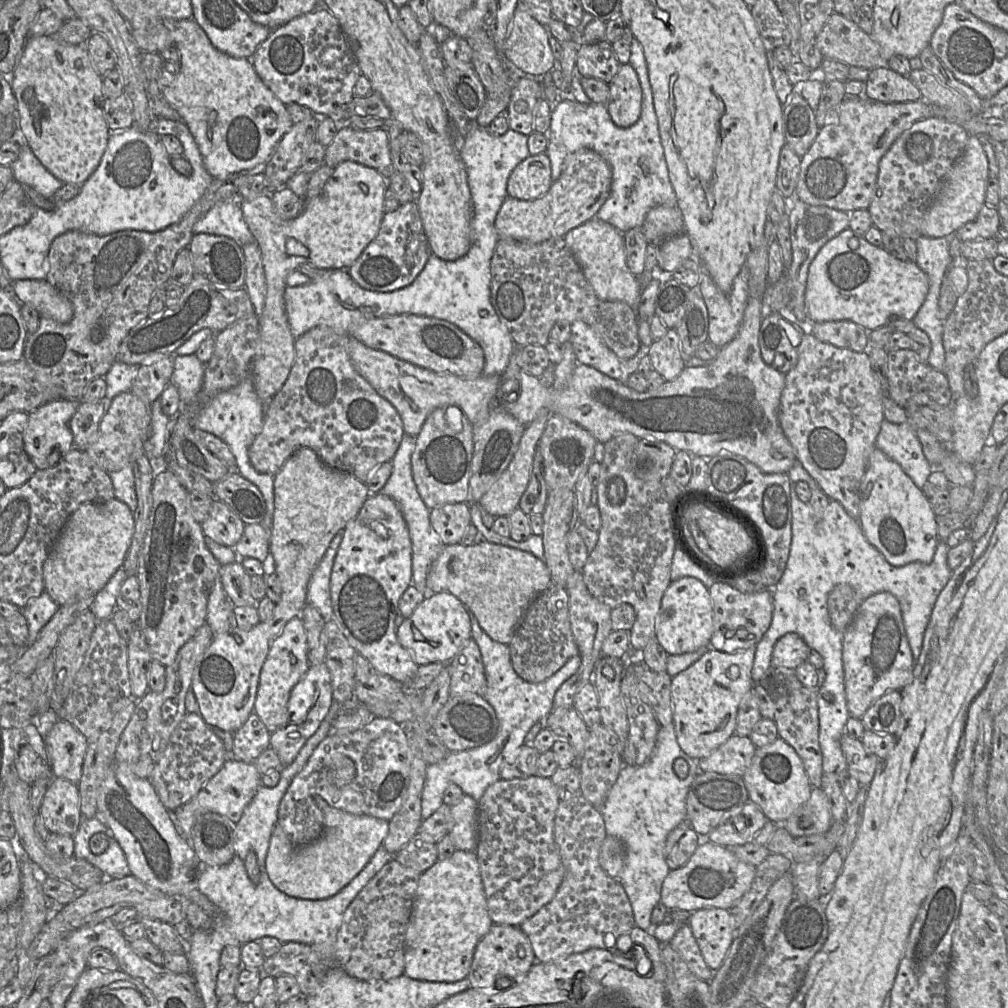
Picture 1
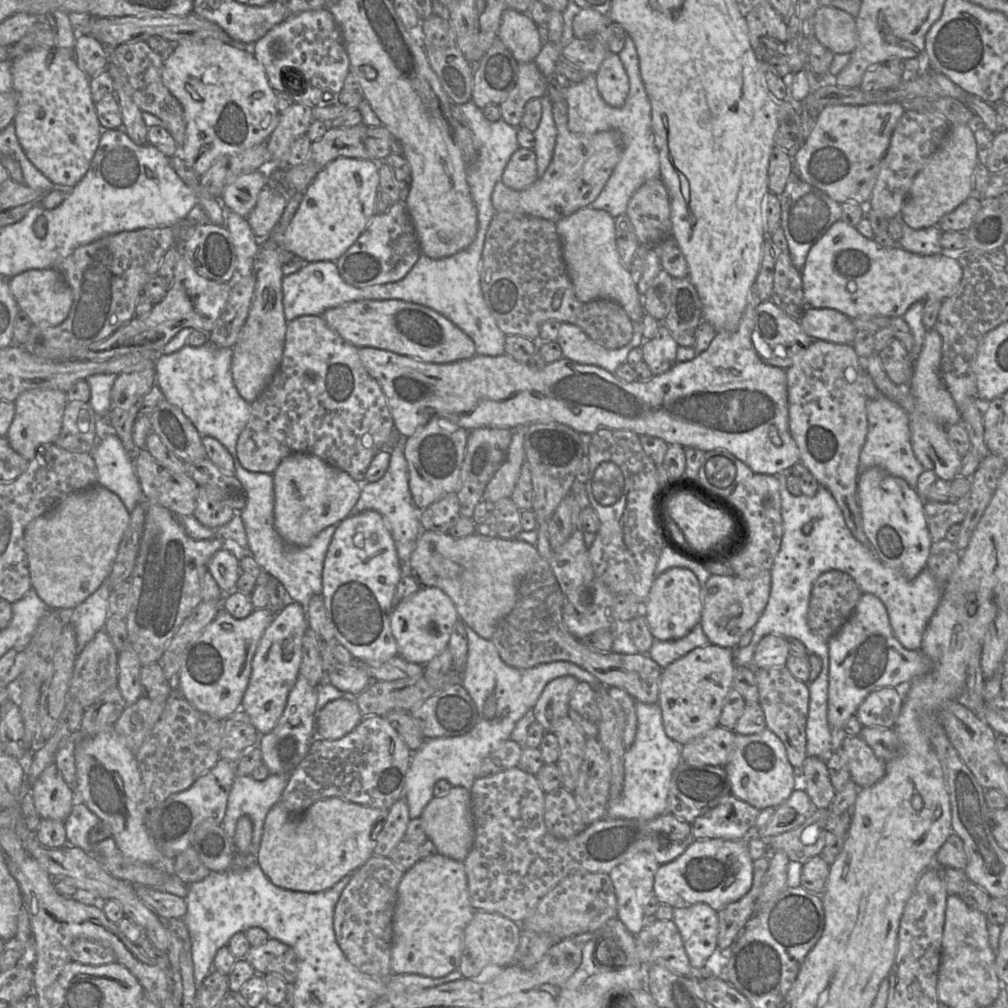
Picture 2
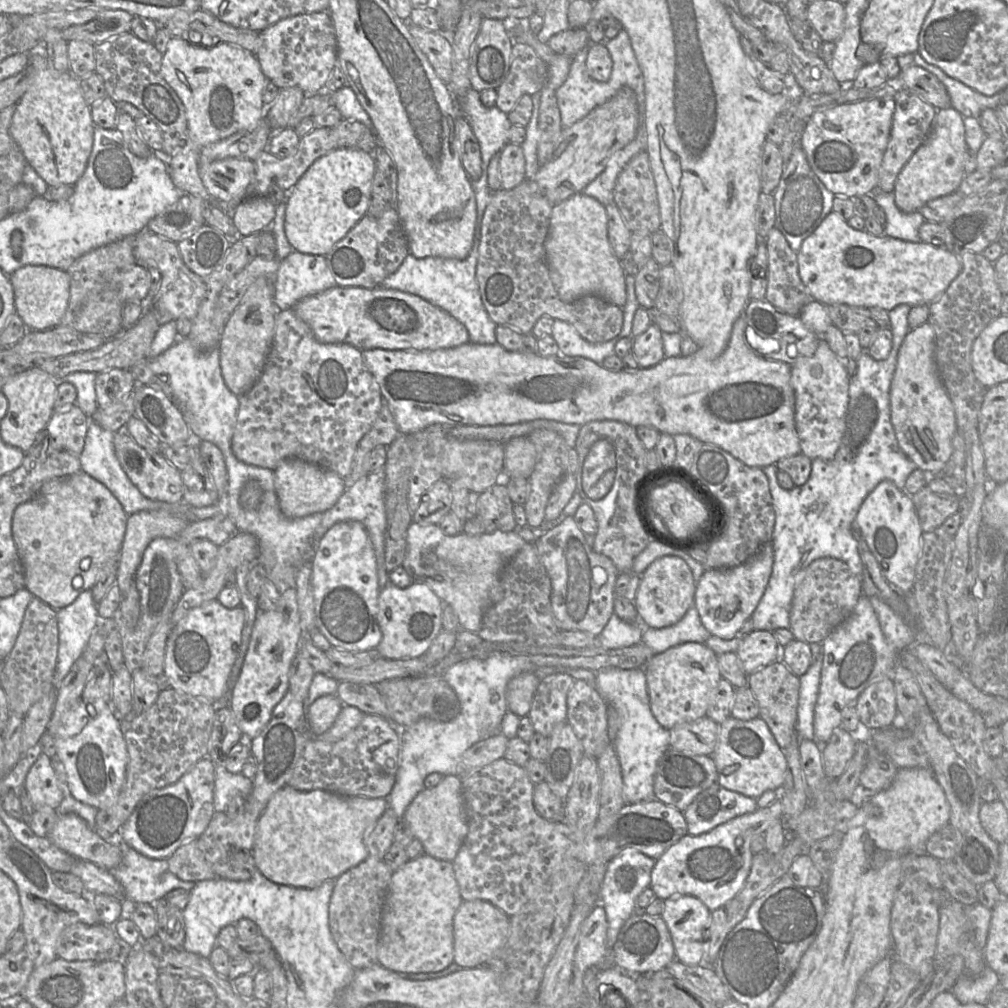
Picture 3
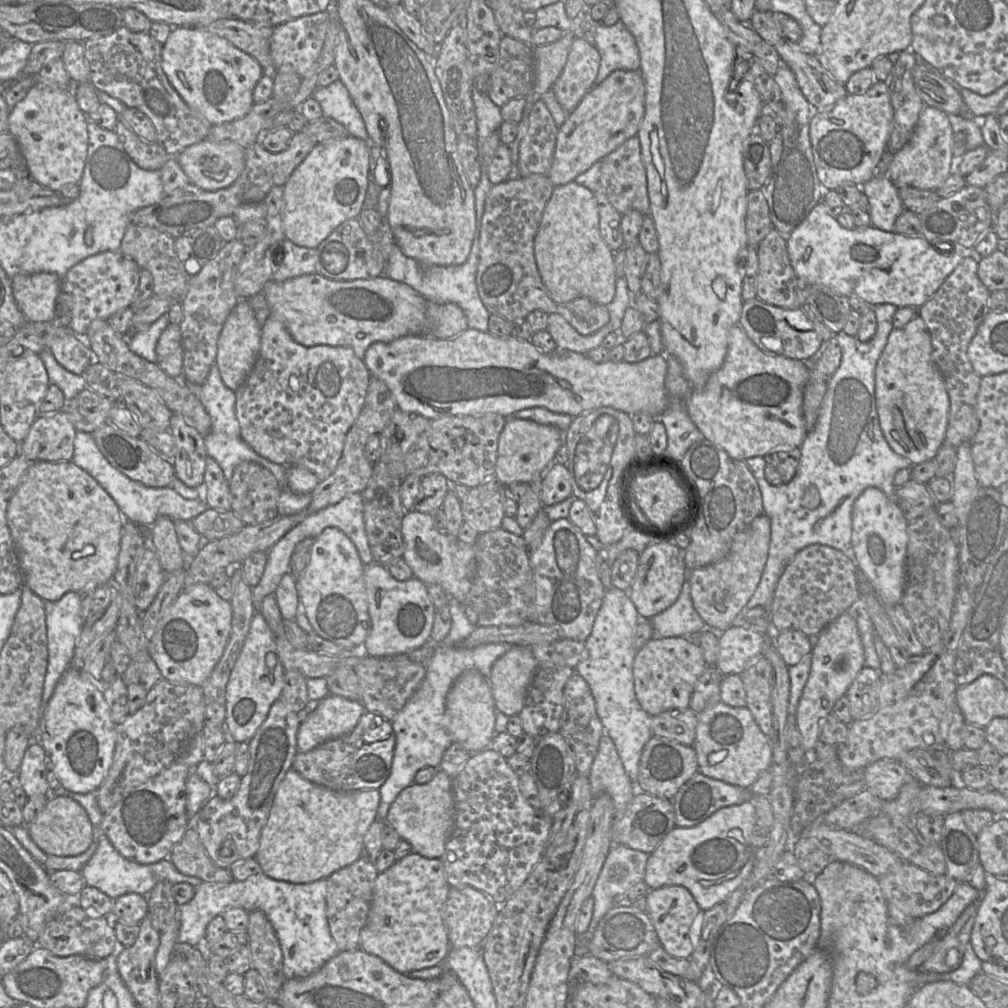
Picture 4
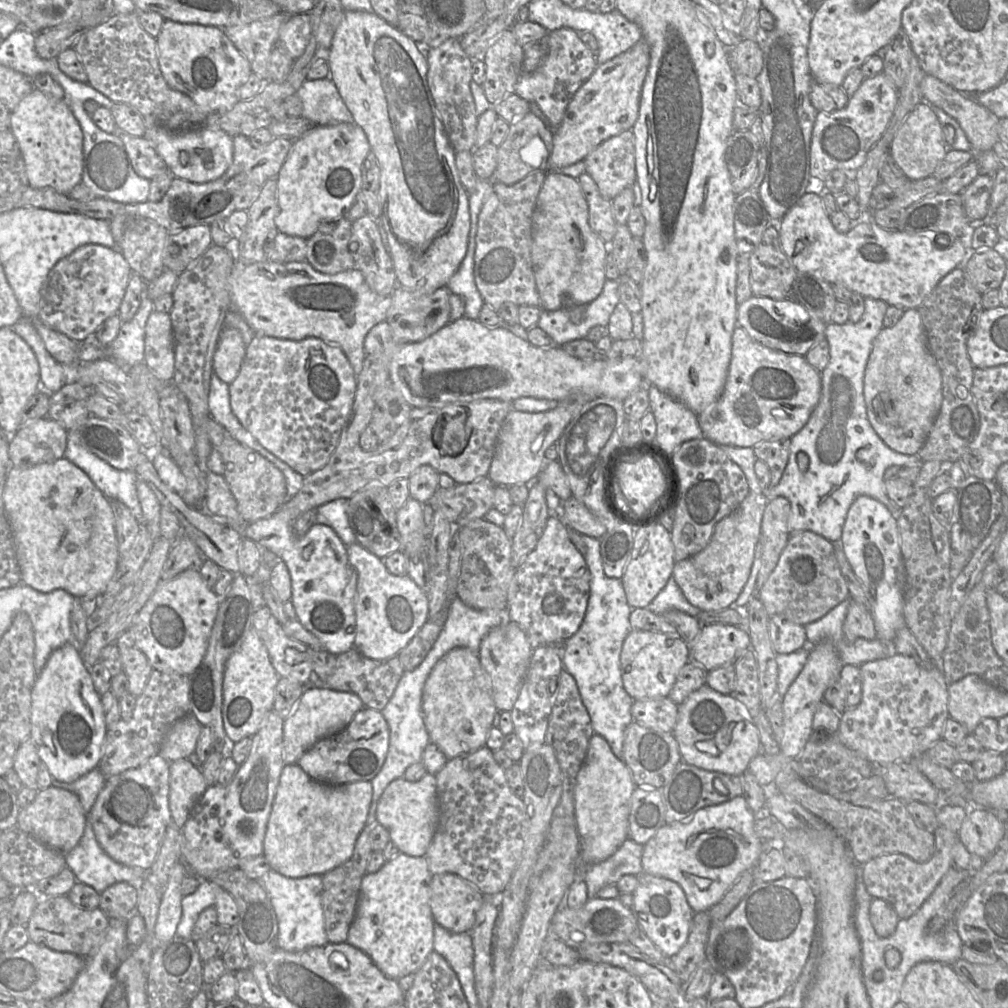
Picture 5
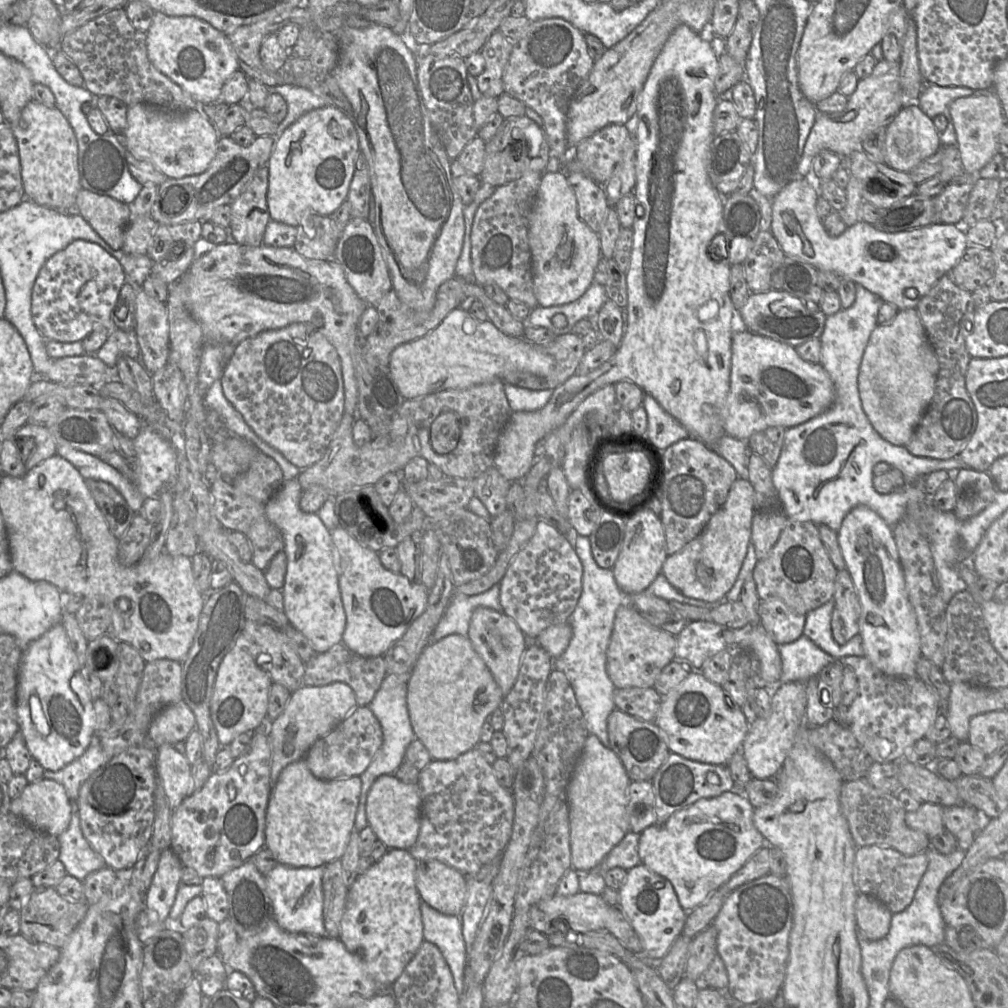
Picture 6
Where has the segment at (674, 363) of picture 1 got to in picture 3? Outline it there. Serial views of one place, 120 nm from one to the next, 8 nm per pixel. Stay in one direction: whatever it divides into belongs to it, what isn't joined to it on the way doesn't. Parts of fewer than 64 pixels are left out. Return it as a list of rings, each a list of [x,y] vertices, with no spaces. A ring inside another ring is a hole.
[[[652,323],[643,334],[635,337],[631,352],[639,368],[650,368],[660,363],[665,358],[660,328]]]

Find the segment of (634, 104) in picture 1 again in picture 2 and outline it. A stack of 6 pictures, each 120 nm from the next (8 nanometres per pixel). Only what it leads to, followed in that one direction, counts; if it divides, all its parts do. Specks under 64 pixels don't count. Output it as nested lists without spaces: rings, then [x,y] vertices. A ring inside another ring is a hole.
[[[607,52],[595,78],[598,92],[609,106],[624,105],[629,93],[629,78],[617,54]]]

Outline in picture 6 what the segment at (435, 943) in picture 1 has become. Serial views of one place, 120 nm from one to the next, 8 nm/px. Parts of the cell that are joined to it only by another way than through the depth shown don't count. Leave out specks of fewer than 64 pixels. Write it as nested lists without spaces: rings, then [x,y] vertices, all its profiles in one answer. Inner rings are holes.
[[[404,849],[388,850],[350,884],[339,940],[363,963],[368,975],[383,988],[391,987],[424,941],[421,897],[416,887],[418,861]]]

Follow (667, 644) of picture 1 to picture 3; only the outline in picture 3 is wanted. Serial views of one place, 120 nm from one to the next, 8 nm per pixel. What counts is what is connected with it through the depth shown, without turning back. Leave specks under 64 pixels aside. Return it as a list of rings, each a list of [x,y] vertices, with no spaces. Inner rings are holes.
[[[663,556],[652,562],[641,575],[634,604],[641,621],[651,628],[665,628],[680,621],[694,605],[696,583],[684,560]]]

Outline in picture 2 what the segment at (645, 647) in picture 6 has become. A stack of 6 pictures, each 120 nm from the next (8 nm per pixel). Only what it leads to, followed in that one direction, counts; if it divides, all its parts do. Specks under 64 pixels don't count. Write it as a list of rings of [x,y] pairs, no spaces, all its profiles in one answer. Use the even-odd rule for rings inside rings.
[[[709,644],[698,647],[663,669],[658,705],[666,735],[680,746],[719,726],[724,700],[733,689],[733,648]]]

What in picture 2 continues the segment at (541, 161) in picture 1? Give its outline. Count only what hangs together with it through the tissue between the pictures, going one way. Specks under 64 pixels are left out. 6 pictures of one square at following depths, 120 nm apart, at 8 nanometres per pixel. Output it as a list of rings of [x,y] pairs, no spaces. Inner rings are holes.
[[[519,147],[508,161],[501,181],[515,191],[523,191],[538,179],[536,154],[533,149]]]

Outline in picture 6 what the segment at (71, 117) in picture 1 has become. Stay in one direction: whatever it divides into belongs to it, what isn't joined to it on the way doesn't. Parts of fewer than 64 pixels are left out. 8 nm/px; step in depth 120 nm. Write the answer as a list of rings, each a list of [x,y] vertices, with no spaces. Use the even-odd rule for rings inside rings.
[[[33,99],[22,109],[19,119],[8,125],[18,145],[25,199],[58,212],[73,211],[77,194],[82,188],[78,168],[78,143],[64,115],[56,107],[44,106]]]

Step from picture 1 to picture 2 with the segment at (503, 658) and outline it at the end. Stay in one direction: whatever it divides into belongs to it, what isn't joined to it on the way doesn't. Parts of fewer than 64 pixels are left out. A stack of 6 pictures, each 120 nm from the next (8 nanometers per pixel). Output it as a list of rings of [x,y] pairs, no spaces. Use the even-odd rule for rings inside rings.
[[[465,624],[464,629],[467,634],[468,653],[460,684],[474,701],[480,719],[466,734],[425,738],[422,746],[412,752],[403,793],[408,803],[410,819],[421,815],[424,807],[434,797],[433,787],[440,779],[446,779],[452,786],[462,786],[470,790],[478,777],[483,759],[500,742],[510,739],[516,723],[533,710],[549,682],[562,676],[573,676],[578,682],[588,683],[594,690],[601,685],[595,676],[567,661],[544,663],[524,670],[510,667],[501,659],[491,640],[482,638]]]

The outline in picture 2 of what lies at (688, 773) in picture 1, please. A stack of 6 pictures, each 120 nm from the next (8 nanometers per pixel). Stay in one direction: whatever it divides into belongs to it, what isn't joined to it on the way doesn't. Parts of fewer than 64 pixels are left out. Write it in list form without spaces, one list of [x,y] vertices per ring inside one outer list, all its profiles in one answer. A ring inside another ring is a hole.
[[[635,703],[637,731],[634,743],[624,756],[624,786],[618,803],[609,805],[608,819],[654,819],[667,812],[667,797],[673,771],[682,761],[681,746],[664,731],[658,704]],[[639,852],[608,874],[617,897],[619,919],[636,935],[647,919],[643,907],[654,894],[654,877],[660,864],[650,852]]]

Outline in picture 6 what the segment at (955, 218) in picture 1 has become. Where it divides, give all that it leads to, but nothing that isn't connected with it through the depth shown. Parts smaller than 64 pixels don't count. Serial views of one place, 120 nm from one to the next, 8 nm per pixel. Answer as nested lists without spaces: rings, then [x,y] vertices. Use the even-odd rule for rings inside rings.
[[[903,106],[886,129],[885,163],[901,172],[910,172],[922,160],[934,155],[942,147],[940,133],[933,120],[919,106]]]

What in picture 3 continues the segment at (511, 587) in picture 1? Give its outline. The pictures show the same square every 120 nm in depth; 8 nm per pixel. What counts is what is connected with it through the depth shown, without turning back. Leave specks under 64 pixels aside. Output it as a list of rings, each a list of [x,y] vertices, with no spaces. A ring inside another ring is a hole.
[[[412,521],[407,530],[406,556],[402,563],[413,581],[426,584],[443,601],[448,603],[458,616],[460,628],[477,633],[480,630],[485,610],[501,599],[500,575],[505,563],[511,559],[526,541],[515,531],[469,535],[447,535],[437,524],[419,524]]]

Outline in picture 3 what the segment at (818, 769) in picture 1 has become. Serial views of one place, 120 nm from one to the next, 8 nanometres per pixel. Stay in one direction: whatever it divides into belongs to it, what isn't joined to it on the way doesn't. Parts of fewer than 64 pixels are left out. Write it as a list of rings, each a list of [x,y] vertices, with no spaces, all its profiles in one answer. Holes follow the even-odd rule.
[[[781,661],[754,671],[748,676],[748,687],[759,706],[759,717],[766,723],[781,750],[785,750],[796,734],[800,681]]]

